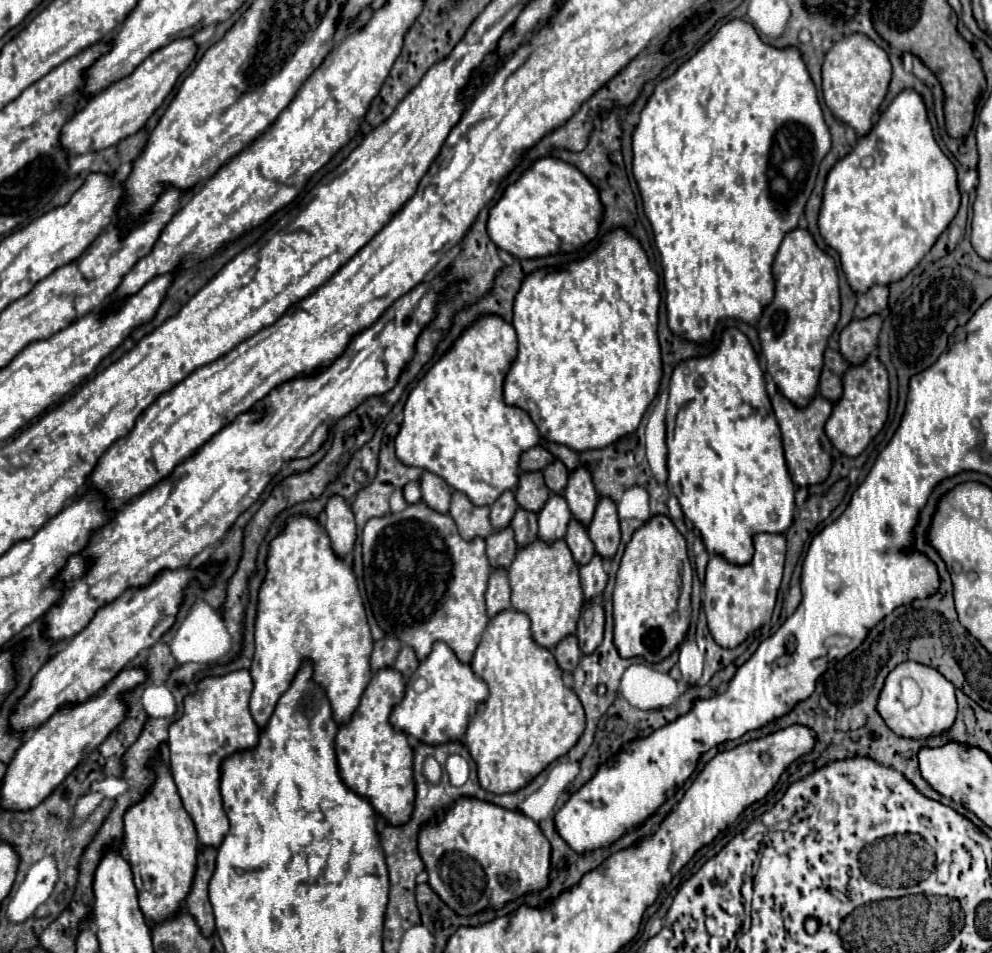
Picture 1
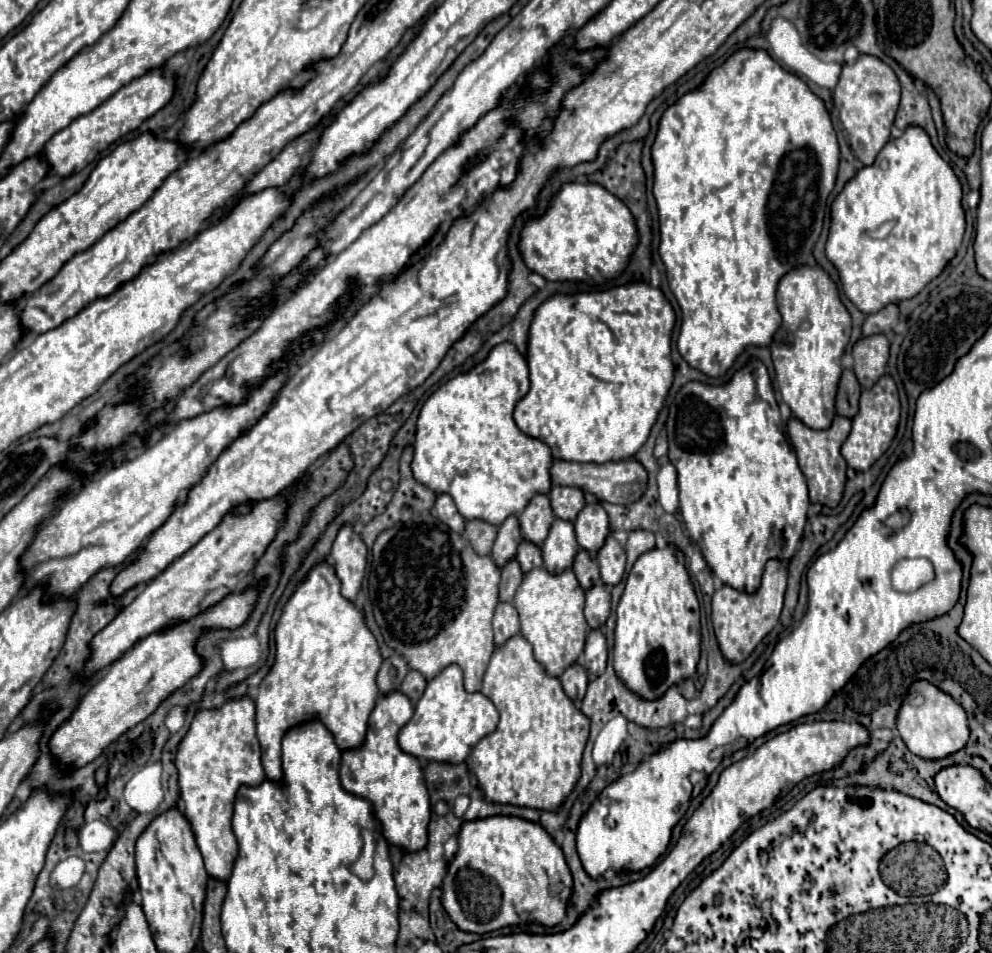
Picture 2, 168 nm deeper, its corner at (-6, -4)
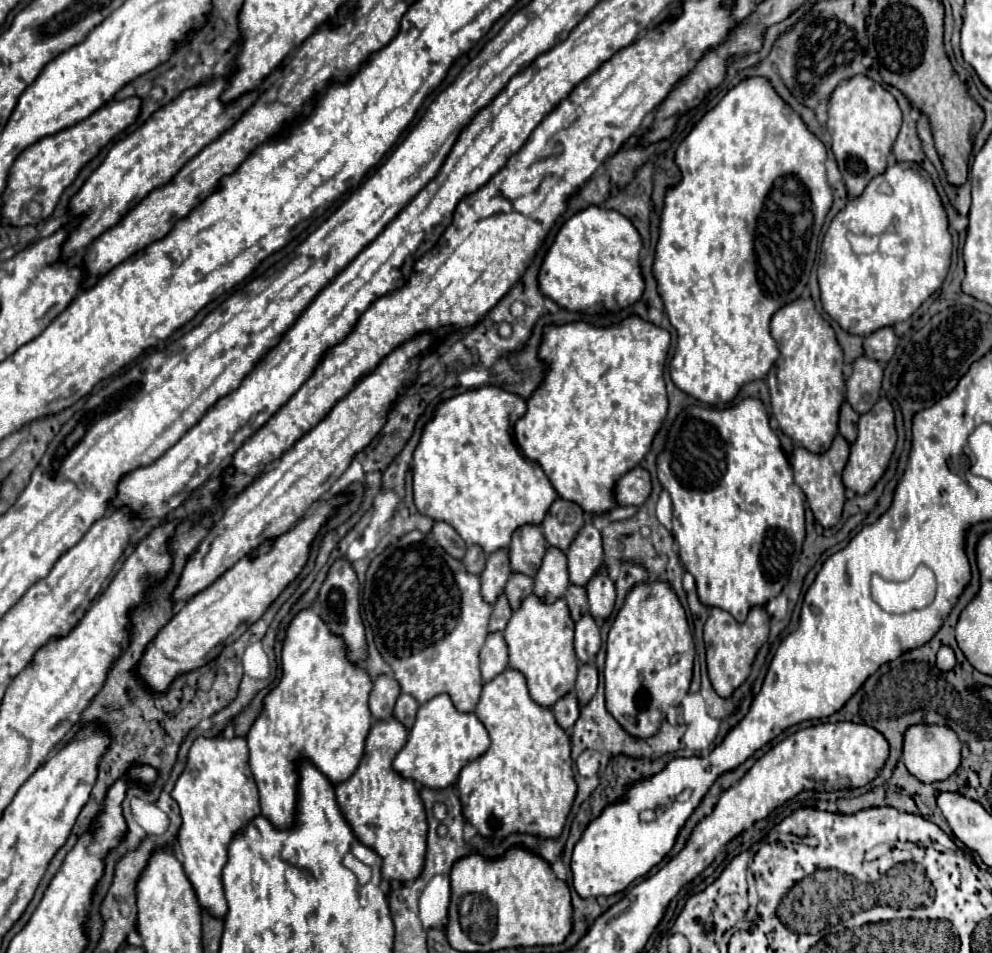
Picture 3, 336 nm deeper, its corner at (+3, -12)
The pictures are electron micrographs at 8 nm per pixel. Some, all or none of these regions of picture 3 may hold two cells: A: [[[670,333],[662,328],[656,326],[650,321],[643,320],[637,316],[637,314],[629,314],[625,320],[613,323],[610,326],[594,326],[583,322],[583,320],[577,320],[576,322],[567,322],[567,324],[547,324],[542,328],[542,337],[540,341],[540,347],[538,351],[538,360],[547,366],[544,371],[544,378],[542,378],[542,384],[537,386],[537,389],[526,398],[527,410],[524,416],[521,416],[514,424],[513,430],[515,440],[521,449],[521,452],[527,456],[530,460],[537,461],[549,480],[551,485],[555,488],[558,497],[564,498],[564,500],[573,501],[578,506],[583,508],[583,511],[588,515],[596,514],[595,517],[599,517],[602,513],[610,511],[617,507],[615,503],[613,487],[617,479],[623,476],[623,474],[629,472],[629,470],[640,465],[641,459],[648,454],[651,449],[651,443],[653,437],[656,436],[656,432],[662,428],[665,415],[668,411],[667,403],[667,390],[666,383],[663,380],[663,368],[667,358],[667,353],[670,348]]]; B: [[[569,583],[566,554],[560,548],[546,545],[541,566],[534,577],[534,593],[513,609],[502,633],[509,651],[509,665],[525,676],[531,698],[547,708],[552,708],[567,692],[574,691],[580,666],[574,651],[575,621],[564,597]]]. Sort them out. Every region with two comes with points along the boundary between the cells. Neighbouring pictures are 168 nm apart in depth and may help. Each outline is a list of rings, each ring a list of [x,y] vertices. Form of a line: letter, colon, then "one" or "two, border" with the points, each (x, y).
A: one
B: two, border (533, 593), (544, 602), (551, 602), (558, 597), (563, 597)

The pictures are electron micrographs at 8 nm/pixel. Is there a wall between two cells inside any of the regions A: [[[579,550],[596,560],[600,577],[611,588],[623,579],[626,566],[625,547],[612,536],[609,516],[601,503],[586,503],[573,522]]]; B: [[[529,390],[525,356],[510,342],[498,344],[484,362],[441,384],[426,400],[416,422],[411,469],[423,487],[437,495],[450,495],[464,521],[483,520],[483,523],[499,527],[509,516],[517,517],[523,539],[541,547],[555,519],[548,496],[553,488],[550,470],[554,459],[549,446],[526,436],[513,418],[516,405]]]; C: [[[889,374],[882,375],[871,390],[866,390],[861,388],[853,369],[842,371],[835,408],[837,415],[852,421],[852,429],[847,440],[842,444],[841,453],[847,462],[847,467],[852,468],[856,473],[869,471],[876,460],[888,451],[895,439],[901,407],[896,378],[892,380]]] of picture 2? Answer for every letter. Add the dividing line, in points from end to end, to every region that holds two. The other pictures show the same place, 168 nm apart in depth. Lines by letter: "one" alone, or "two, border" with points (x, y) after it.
A: two, border (611, 534), (607, 537), (595, 558)
B: two, border (547, 495), (545, 493), (537, 493), (517, 516)
C: two, border (863, 389), (860, 393), (857, 413), (852, 420)

